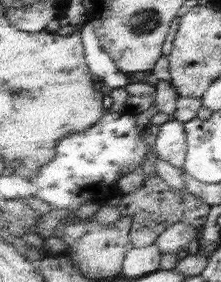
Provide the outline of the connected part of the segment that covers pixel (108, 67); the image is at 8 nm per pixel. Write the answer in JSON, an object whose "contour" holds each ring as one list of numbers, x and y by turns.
{"contour":[[91,21,84,23,80,31,83,33,87,64,91,72,98,77,100,84,117,88,131,83,128,74,118,69,114,58,103,48,98,31]]}

